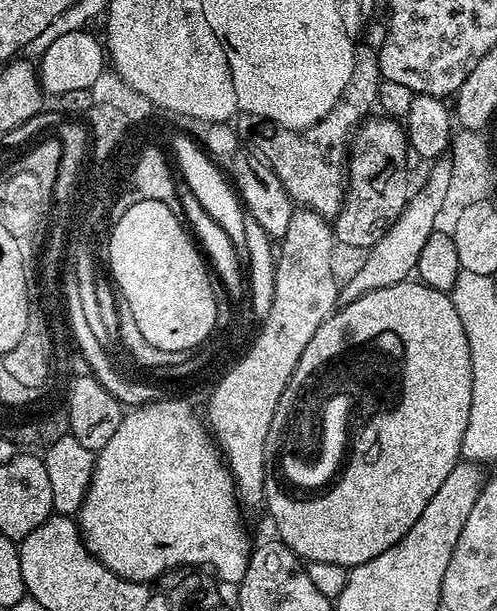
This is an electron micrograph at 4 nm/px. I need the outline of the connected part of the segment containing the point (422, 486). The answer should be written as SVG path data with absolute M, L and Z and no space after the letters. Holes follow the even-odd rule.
M396 286L370 292L358 304L342 305L331 313L328 320L321 322L321 326L317 326L317 334L299 359L298 371L311 372L319 360L335 356L335 352L343 348L343 340L367 340L367 336L375 336L375 332L383 332L383 328L395 328L395 348L355 348L351 356L346 356L345 362L359 361L363 366L369 362L379 364L384 371L379 376L379 384L386 379L403 380L403 404L399 404L399 412L391 412L391 416L379 416L379 412L375 412L375 408L379 408L379 392L384 392L379 384L368 386L360 405L354 408L356 416L346 425L345 431L355 432L355 436L363 432L363 440L359 440L359 448L355 448L355 460L351 460L347 480L343 480L343 484L339 484L339 488L323 500L311 501L311 504L289 504L291 508L303 508L303 512L311 518L277 518L273 525L278 539L304 562L329 562L350 570L377 558L377 554L389 550L389 546L396 544L413 522L421 518L421 510L429 506L429 498L437 494L437 486L445 482L445 478L449 478L449 470L460 463L461 442L465 438L465 426L469 422L473 402L469 338L465 338L465 326L461 326L457 308L446 291L427 288L427 296L403 297L403 290ZM367 416L375 416L375 424L371 424L371 428L363 428L363 418Z

